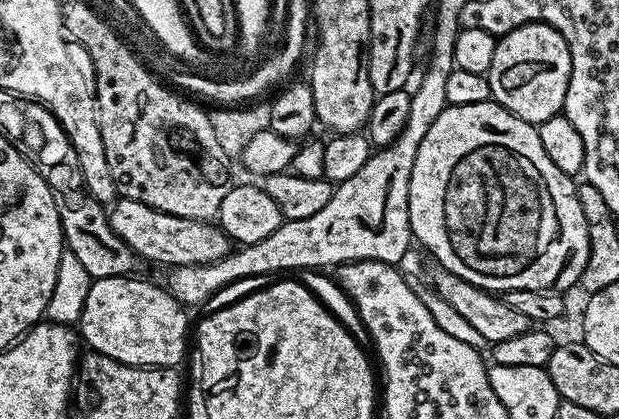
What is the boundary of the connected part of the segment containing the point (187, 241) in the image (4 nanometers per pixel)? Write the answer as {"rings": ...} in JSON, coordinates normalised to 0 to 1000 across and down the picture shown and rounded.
{"rings":[[[192,473],[176,496],[174,511],[184,554],[215,594],[225,621],[263,628],[268,642],[355,623],[375,597],[373,570],[357,542],[339,527],[284,518],[278,508],[246,499],[226,480],[199,473]]]}

